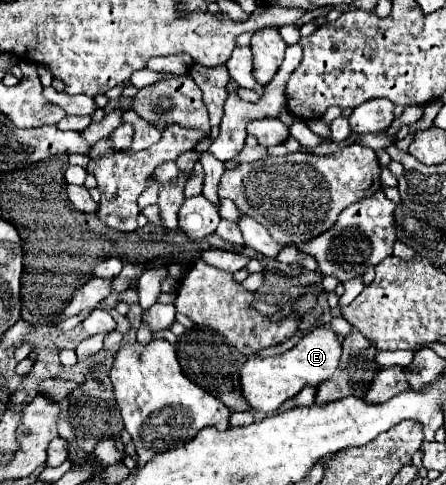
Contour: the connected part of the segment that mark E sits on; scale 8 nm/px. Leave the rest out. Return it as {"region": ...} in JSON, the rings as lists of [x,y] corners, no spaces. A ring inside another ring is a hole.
{"region":[[[325,325],[315,327],[313,331],[303,335],[293,349],[285,351],[283,355],[265,359],[249,355],[241,373],[243,397],[255,411],[273,413],[287,399],[295,397],[303,387],[317,387],[321,381],[327,381],[327,377],[331,377],[333,371],[337,369],[339,357],[341,357],[339,335],[331,327]]]}

